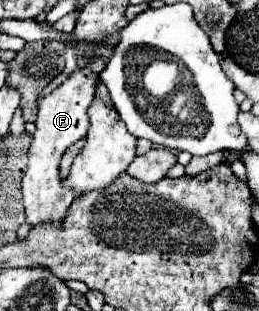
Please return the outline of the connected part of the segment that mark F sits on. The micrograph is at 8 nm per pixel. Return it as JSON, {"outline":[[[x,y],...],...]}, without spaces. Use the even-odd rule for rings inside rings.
{"outline":[[[95,58],[95,62],[87,62],[87,66],[71,72],[63,84],[59,84],[51,94],[43,96],[39,100],[39,116],[37,116],[37,130],[33,134],[33,142],[29,148],[29,166],[23,176],[23,204],[25,204],[25,216],[27,224],[31,228],[41,226],[41,224],[53,224],[59,226],[63,218],[67,216],[67,210],[71,202],[75,200],[75,192],[71,188],[63,186],[63,176],[59,174],[59,162],[65,150],[85,138],[87,126],[89,126],[89,116],[87,116],[87,106],[95,98],[95,86],[99,80],[101,70],[105,68],[107,60],[105,58]]]}

